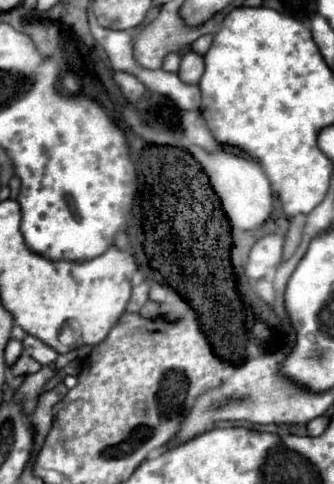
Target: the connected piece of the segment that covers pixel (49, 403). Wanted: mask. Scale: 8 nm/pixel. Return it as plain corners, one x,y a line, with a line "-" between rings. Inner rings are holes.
58,384
54,390
40,396
38,408
34,410
32,422
30,422
34,426
34,430
36,430
36,448
34,450
38,450
42,446
42,440
48,436
48,432
52,428
52,418
54,418
52,410
66,396
66,392
68,392
68,388
64,384

